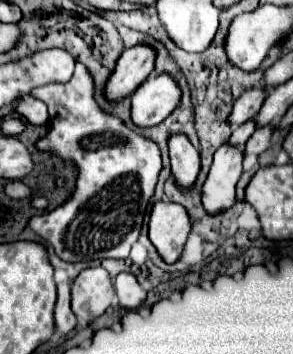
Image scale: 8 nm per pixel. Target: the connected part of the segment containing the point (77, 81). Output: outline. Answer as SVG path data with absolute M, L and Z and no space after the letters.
M80 61L76 63L76 71L68 83L48 83L44 87L36 87L32 95L38 95L38 99L44 101L50 111L50 133L38 141L36 147L40 151L54 151L64 161L74 161L80 173L74 195L54 211L32 217L28 227L44 237L64 261L92 261L106 257L126 259L132 245L138 241L148 201L152 199L158 183L158 173L162 169L160 149L152 139L128 129L120 117L106 113L98 105L94 97L92 75L88 75L88 67L84 67Z

